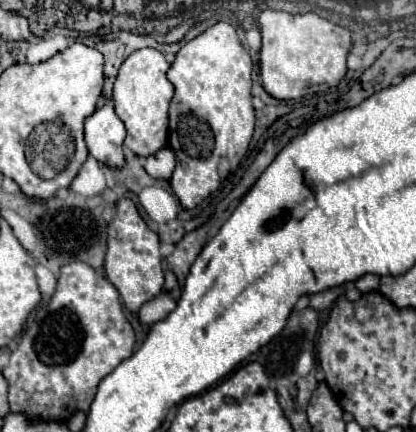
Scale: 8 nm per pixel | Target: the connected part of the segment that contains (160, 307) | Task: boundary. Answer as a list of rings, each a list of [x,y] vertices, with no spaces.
[[[160,292],[158,296],[150,298],[142,308],[140,308],[140,320],[144,324],[154,324],[162,318],[166,318],[172,310],[176,308],[176,300],[172,298],[170,292]]]

